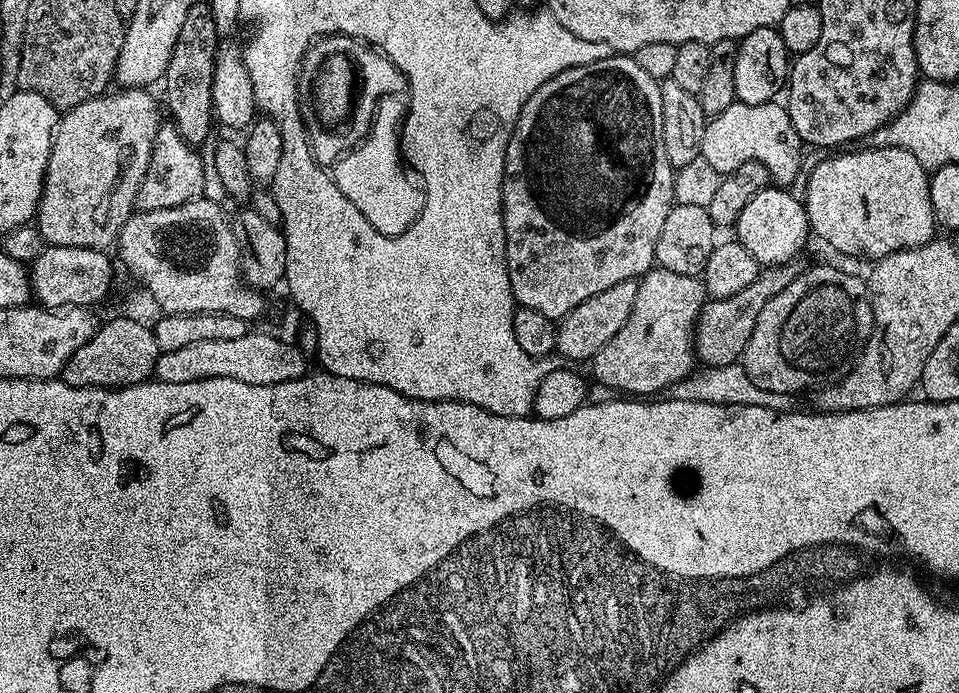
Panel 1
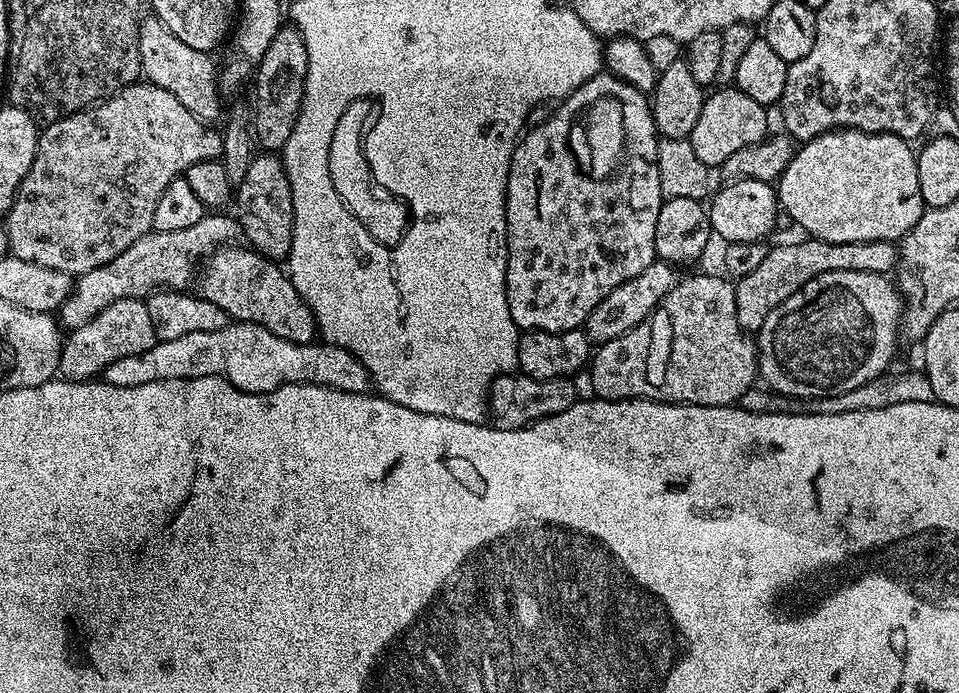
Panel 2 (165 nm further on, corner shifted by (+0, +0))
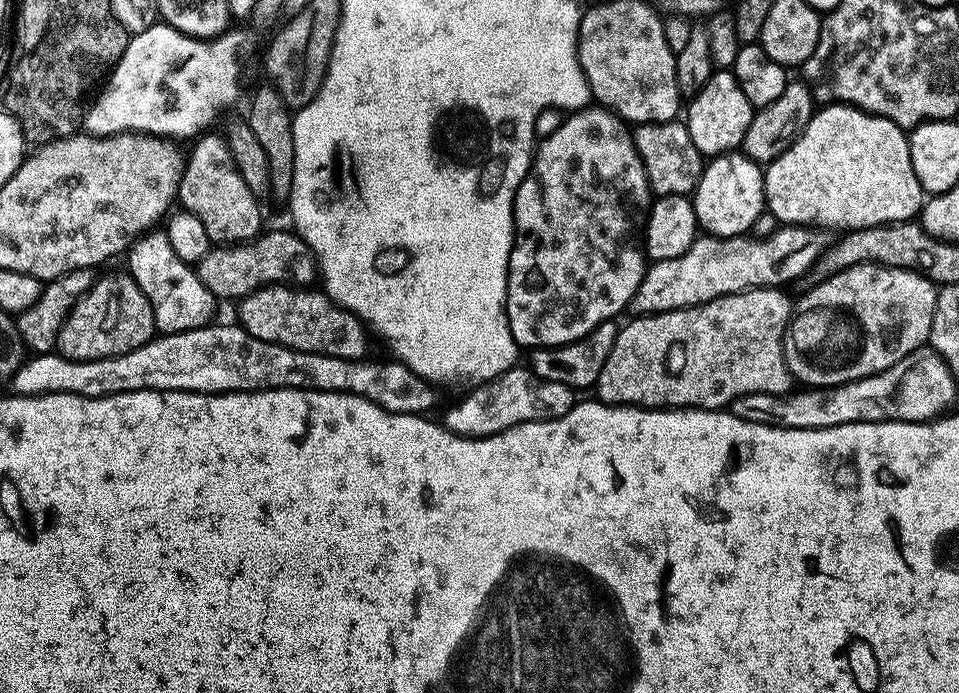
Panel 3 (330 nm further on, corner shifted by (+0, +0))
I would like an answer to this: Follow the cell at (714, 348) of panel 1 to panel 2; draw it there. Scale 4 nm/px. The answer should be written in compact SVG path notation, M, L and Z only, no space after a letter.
M800 238L797 244L780 244L769 247L766 259L752 273L735 281L736 313L738 322L749 334L759 333L762 322L770 318L770 310L782 306L790 294L797 292L806 282L818 278L818 274L830 274L834 270L858 270L873 272L879 276L891 273L898 263L898 248L891 240L878 242L826 242Z

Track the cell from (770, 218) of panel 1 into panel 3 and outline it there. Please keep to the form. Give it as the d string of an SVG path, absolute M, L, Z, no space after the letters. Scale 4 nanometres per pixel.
M743 151L711 157L694 193L697 225L710 236L743 236L754 226L754 218L766 210L764 173Z

